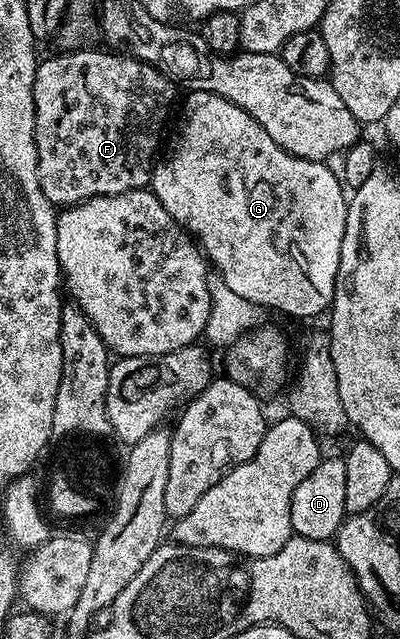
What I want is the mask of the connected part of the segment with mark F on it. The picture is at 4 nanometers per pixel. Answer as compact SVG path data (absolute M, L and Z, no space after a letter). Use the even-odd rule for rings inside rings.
M85 49L60 52L54 58L42 57L35 72L33 103L39 188L57 208L76 206L89 198L146 189L153 180L157 145L173 106L174 83L151 64L130 58L124 52Z

